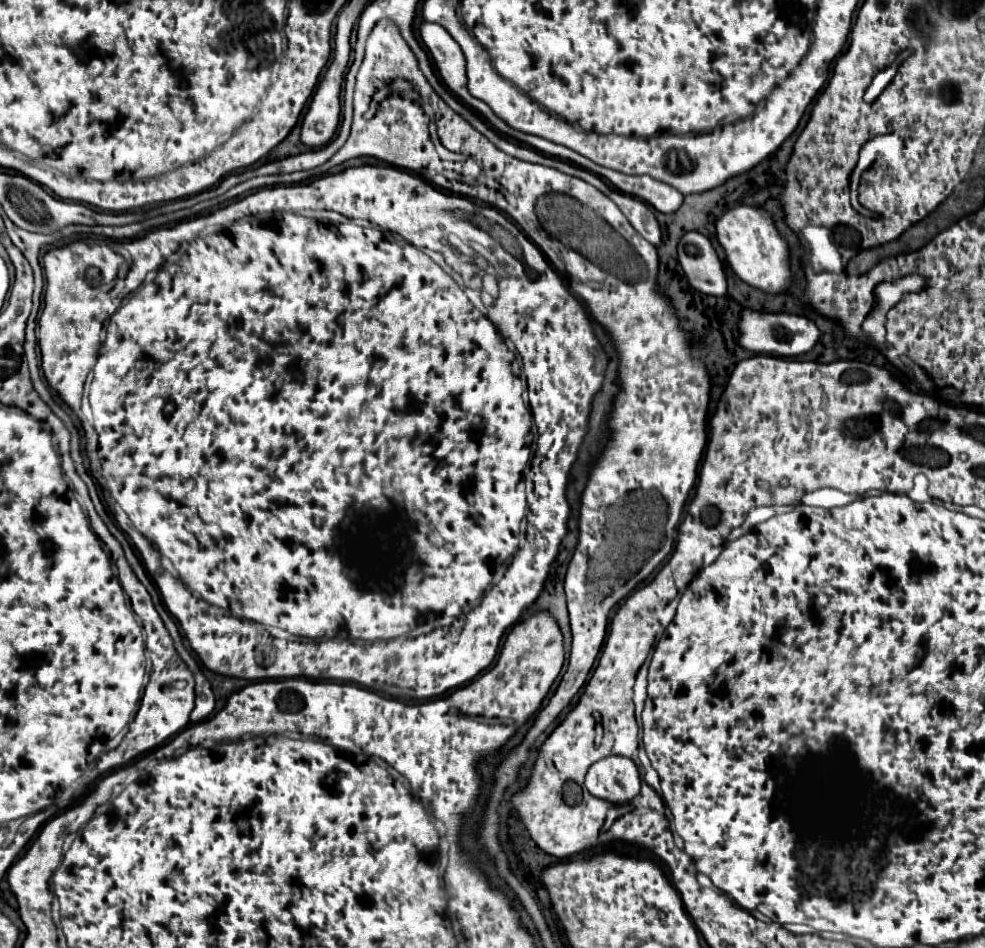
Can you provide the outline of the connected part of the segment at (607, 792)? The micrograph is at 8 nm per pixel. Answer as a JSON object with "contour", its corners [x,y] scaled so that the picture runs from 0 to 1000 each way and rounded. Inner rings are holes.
{"contour":[[[619,796],[605,803],[595,818],[593,830],[609,843],[619,847],[638,847],[644,839],[648,839],[652,828],[652,820],[648,807],[642,801]]]}

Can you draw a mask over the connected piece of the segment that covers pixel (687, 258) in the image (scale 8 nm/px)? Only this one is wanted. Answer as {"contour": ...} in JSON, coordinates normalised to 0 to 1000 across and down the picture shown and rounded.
{"contour":[[[696,246],[688,256],[688,275],[698,299],[717,311],[733,313],[739,309],[739,292],[721,252],[713,246]]]}

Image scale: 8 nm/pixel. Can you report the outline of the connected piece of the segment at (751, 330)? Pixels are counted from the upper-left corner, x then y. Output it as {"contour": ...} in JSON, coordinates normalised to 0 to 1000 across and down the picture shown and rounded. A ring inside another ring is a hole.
{"contour":[[[753,328],[753,366],[765,372],[778,372],[786,377],[810,377],[826,368],[826,364],[832,358],[832,347],[826,339],[804,332],[804,330],[778,330],[778,328]]]}

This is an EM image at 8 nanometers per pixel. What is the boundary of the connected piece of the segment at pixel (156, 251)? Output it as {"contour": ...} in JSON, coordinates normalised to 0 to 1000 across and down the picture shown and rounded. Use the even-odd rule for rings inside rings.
{"contour":[[[357,176],[357,178],[351,178],[351,180],[347,180],[347,182],[341,182],[341,185],[331,185],[331,187],[323,187],[323,189],[320,189],[320,190],[319,190],[319,191],[317,191],[317,192],[316,192],[316,193],[313,193],[313,194],[312,194],[312,195],[310,195],[310,194],[302,194],[302,195],[298,195],[298,196],[288,196],[288,197],[287,197],[287,196],[280,196],[280,197],[278,197],[278,198],[277,198],[277,197],[275,197],[275,198],[266,198],[266,199],[264,199],[264,200],[262,200],[262,201],[261,201],[261,203],[259,203],[259,204],[258,204],[258,206],[254,206],[254,208],[252,208],[252,210],[246,210],[246,211],[245,211],[245,212],[241,212],[241,213],[239,213],[239,214],[237,214],[237,215],[235,215],[235,216],[232,216],[232,217],[231,217],[231,218],[229,218],[229,219],[225,219],[225,220],[222,220],[222,222],[220,222],[220,223],[218,223],[218,224],[217,224],[217,225],[216,225],[216,227],[215,227],[215,226],[213,226],[213,227],[209,227],[209,228],[203,228],[203,229],[201,229],[201,230],[197,230],[197,231],[193,231],[193,232],[187,232],[187,233],[184,233],[184,234],[183,234],[183,235],[181,235],[181,236],[180,236],[180,237],[179,237],[179,238],[178,238],[178,239],[175,239],[175,241],[159,241],[159,242],[155,242],[155,243],[153,243],[153,244],[151,244],[151,245],[150,245],[150,248],[148,248],[148,250],[144,250],[144,252],[136,252],[136,254],[118,254],[118,252],[108,252],[108,250],[89,250],[89,252],[83,252],[83,254],[77,254],[77,256],[73,256],[73,258],[67,258],[67,261],[63,261],[63,263],[53,263],[53,265],[49,265],[49,267],[47,267],[47,269],[45,269],[45,288],[47,288],[47,307],[45,307],[45,328],[43,328],[43,332],[41,332],[41,336],[39,336],[39,364],[40,364],[40,369],[41,369],[41,377],[42,377],[42,379],[41,379],[41,380],[42,380],[42,384],[41,384],[41,387],[42,387],[42,390],[43,390],[43,393],[44,393],[44,397],[45,397],[45,398],[46,398],[46,400],[47,400],[47,402],[49,402],[49,406],[51,406],[51,408],[53,408],[53,410],[55,410],[55,412],[57,412],[57,415],[59,415],[59,417],[61,417],[61,421],[63,421],[63,423],[65,423],[65,425],[67,425],[67,427],[69,427],[69,429],[71,429],[71,431],[73,431],[73,434],[75,434],[75,436],[77,436],[77,438],[79,438],[79,442],[83,442],[83,444],[81,444],[81,446],[83,446],[83,450],[85,450],[85,455],[87,455],[87,476],[89,476],[89,480],[91,480],[91,482],[99,482],[99,478],[102,478],[102,488],[104,488],[104,504],[103,504],[103,512],[102,512],[102,513],[101,513],[101,514],[102,514],[102,515],[101,515],[101,516],[102,516],[102,518],[103,518],[103,523],[104,523],[104,525],[105,525],[105,528],[106,528],[106,530],[107,530],[107,532],[108,532],[108,534],[109,534],[109,535],[110,535],[110,537],[111,537],[111,538],[112,538],[112,539],[113,539],[113,541],[114,541],[114,543],[115,543],[115,545],[116,545],[116,547],[117,547],[117,550],[118,550],[118,552],[119,552],[119,554],[120,554],[120,556],[122,556],[122,558],[123,558],[123,559],[124,559],[124,560],[125,560],[125,561],[126,561],[126,562],[128,562],[128,563],[129,563],[129,565],[130,565],[130,566],[132,566],[132,571],[134,571],[134,573],[136,573],[136,577],[138,577],[138,581],[140,581],[140,583],[142,583],[142,588],[144,588],[144,594],[146,594],[146,598],[148,598],[148,602],[150,602],[150,607],[152,607],[152,609],[154,609],[154,611],[156,611],[156,615],[158,615],[158,617],[160,617],[160,621],[162,621],[162,626],[164,626],[164,630],[166,630],[166,636],[169,636],[169,640],[171,640],[171,645],[173,645],[173,647],[175,647],[175,649],[177,649],[177,651],[179,651],[179,653],[181,653],[181,657],[183,657],[183,661],[185,661],[185,666],[187,666],[187,668],[189,668],[189,674],[191,674],[191,678],[193,678],[193,682],[195,682],[195,685],[197,685],[197,689],[199,689],[199,691],[201,691],[201,693],[203,693],[203,695],[205,695],[205,699],[207,699],[207,701],[209,701],[209,704],[211,704],[211,706],[213,706],[213,708],[217,708],[217,710],[223,710],[223,712],[229,712],[229,714],[244,714],[244,716],[252,716],[252,718],[260,718],[260,716],[296,716],[296,714],[311,714],[311,716],[333,716],[333,718],[351,718],[351,720],[363,720],[363,723],[368,723],[368,725],[372,725],[372,727],[378,727],[378,729],[384,729],[384,731],[390,731],[390,733],[394,733],[394,735],[400,735],[400,737],[437,737],[437,735],[445,735],[445,733],[449,733],[449,731],[453,731],[453,729],[457,729],[457,727],[463,727],[463,725],[467,725],[467,723],[473,723],[473,720],[477,720],[477,718],[479,718],[479,716],[481,716],[481,714],[483,714],[483,712],[485,712],[485,710],[489,710],[489,708],[491,708],[491,706],[493,706],[493,704],[497,704],[497,699],[499,699],[499,697],[502,697],[502,693],[504,693],[504,689],[506,689],[506,680],[508,680],[508,672],[510,672],[510,670],[512,670],[512,668],[514,668],[514,664],[516,664],[516,661],[520,661],[520,659],[522,659],[522,657],[524,657],[524,655],[526,655],[526,651],[528,651],[528,649],[530,649],[530,645],[532,645],[532,642],[534,642],[534,640],[536,640],[536,638],[540,638],[540,636],[542,636],[542,634],[544,634],[544,630],[546,630],[546,628],[548,628],[548,623],[550,623],[550,617],[552,617],[552,613],[554,613],[554,609],[556,609],[556,602],[558,602],[558,596],[560,596],[560,592],[562,592],[562,590],[564,590],[564,585],[566,585],[566,577],[569,577],[569,573],[571,573],[571,566],[573,566],[573,564],[575,564],[575,547],[577,547],[577,543],[579,543],[579,533],[577,533],[577,528],[575,528],[575,505],[577,505],[577,499],[579,499],[579,493],[581,493],[581,488],[583,488],[583,484],[585,484],[585,478],[587,478],[587,472],[589,472],[589,467],[591,467],[591,463],[593,463],[593,459],[595,459],[595,450],[597,450],[597,438],[599,438],[599,431],[601,431],[601,419],[603,419],[603,415],[605,415],[605,412],[607,412],[607,410],[609,410],[609,406],[611,406],[611,398],[613,398],[613,389],[615,389],[615,385],[617,385],[617,377],[615,377],[615,372],[613,372],[613,370],[611,370],[611,368],[609,368],[609,364],[607,364],[607,358],[605,358],[605,353],[603,353],[603,351],[601,351],[601,341],[599,341],[599,336],[597,336],[597,332],[595,332],[595,328],[593,328],[593,324],[591,324],[591,322],[589,322],[589,318],[585,318],[585,315],[583,315],[583,311],[581,311],[581,309],[579,309],[579,307],[577,307],[577,303],[575,303],[575,301],[573,301],[573,296],[571,296],[571,294],[569,294],[569,290],[566,290],[566,288],[564,288],[564,286],[562,286],[562,284],[560,284],[560,280],[558,280],[558,277],[556,277],[556,275],[554,275],[554,271],[552,271],[552,269],[550,269],[550,265],[548,265],[548,263],[546,263],[546,261],[544,261],[544,258],[542,258],[542,256],[540,256],[540,254],[538,254],[538,252],[536,252],[536,250],[534,250],[534,248],[532,248],[532,246],[530,246],[530,244],[528,244],[528,242],[526,242],[526,239],[525,239],[525,238],[524,238],[524,237],[523,237],[523,236],[522,236],[522,235],[520,235],[520,233],[518,233],[518,231],[514,231],[514,229],[512,229],[512,227],[510,227],[510,225],[506,225],[506,223],[504,223],[504,220],[499,220],[499,218],[493,218],[493,216],[487,216],[487,218],[485,218],[485,216],[483,216],[483,214],[479,214],[479,212],[477,212],[477,210],[471,210],[471,208],[465,208],[465,206],[455,206],[455,204],[451,204],[451,201],[445,201],[445,199],[443,199],[443,197],[437,197],[437,195],[435,195],[435,193],[432,193],[432,191],[428,191],[428,189],[426,189],[426,187],[422,187],[422,185],[418,185],[418,182],[412,182],[412,180],[406,180],[406,178],[402,178],[402,176]],[[475,225],[485,225],[485,229],[493,229],[493,231],[495,231],[495,233],[502,233],[502,235],[506,235],[506,237],[508,237],[508,239],[512,239],[512,242],[514,242],[514,243],[515,243],[515,244],[517,244],[517,246],[518,246],[518,247],[520,247],[520,248],[521,248],[521,249],[522,249],[522,253],[521,253],[521,255],[520,255],[520,256],[519,256],[519,255],[518,255],[518,257],[517,257],[517,256],[516,256],[516,255],[514,255],[514,258],[510,258],[510,259],[511,259],[511,262],[512,262],[512,263],[513,263],[513,264],[514,264],[514,265],[516,265],[516,266],[517,266],[517,267],[510,267],[510,269],[508,269],[508,271],[504,271],[504,280],[506,280],[506,282],[512,282],[512,288],[506,288],[506,290],[507,290],[507,291],[508,291],[508,305],[506,305],[506,311],[504,311],[504,313],[502,313],[502,311],[497,311],[497,307],[491,307],[491,305],[489,305],[489,290],[491,290],[491,289],[492,289],[492,286],[491,286],[491,285],[490,285],[490,284],[492,284],[492,282],[494,282],[494,278],[492,278],[492,277],[491,277],[491,275],[490,275],[490,274],[489,274],[489,273],[487,273],[487,272],[486,272],[486,273],[485,273],[485,271],[481,271],[481,275],[480,275],[480,274],[479,274],[479,265],[478,265],[478,264],[477,264],[477,265],[476,265],[476,263],[475,263],[475,264],[474,264],[474,265],[467,265],[467,258],[477,258],[477,261],[481,261],[481,258],[487,258],[487,261],[491,261],[491,263],[499,263],[499,261],[502,261],[502,263],[506,263],[506,258],[508,258],[508,256],[506,256],[506,254],[504,254],[504,252],[502,252],[502,250],[499,250],[499,248],[497,248],[497,246],[493,246],[493,244],[489,244],[489,242],[487,242],[487,239],[485,239],[485,235],[481,235],[481,233],[477,233],[477,231],[473,231],[473,229],[479,229],[479,227],[475,227]],[[463,235],[467,235],[467,237],[473,237],[473,242],[471,242],[471,246],[469,246],[469,248],[463,248],[463,246],[465,246],[465,244],[463,244],[463,242],[465,242],[465,237],[463,237]],[[173,269],[181,269],[181,273],[179,273],[179,275],[177,275],[177,277],[173,277],[173,280],[169,280],[169,282],[160,282],[160,284],[158,284],[158,280],[164,280],[164,277],[166,277],[166,275],[169,275],[169,273],[171,273],[171,271],[173,271]],[[465,281],[466,281],[466,282],[467,282],[467,283],[464,283],[464,287],[465,287],[465,286],[466,286],[466,285],[469,285],[469,286],[470,286],[470,288],[469,288],[469,290],[470,290],[470,291],[469,291],[469,292],[470,292],[470,293],[471,293],[471,294],[473,294],[473,301],[475,301],[475,303],[477,303],[477,305],[483,305],[483,307],[487,307],[487,311],[489,311],[489,318],[491,318],[491,322],[493,322],[493,324],[495,324],[495,328],[496,328],[496,330],[495,330],[495,331],[494,331],[494,332],[489,332],[489,330],[487,330],[487,328],[485,328],[485,326],[483,326],[483,324],[481,324],[481,322],[479,322],[479,320],[477,320],[477,315],[475,315],[475,313],[473,313],[473,311],[471,311],[471,307],[469,307],[469,305],[467,305],[467,303],[465,303],[465,299],[463,299],[463,296],[461,296],[461,294],[459,294],[459,292],[457,292],[457,290],[455,290],[455,288],[454,288],[454,285],[455,285],[455,283],[460,283],[460,284],[462,284],[462,282],[465,282]],[[152,288],[156,288],[156,290],[157,290],[157,291],[156,291],[156,293],[155,293],[155,294],[153,294],[153,295],[152,295],[152,294],[151,294],[151,289],[152,289]],[[81,423],[83,423],[83,428],[82,428],[82,430],[92,430],[92,432],[93,432],[93,435],[92,435],[92,437],[93,437],[93,442],[94,442],[94,450],[95,450],[95,453],[96,453],[96,455],[97,455],[97,457],[98,457],[98,458],[99,458],[99,459],[93,459],[93,446],[91,446],[91,444],[87,444],[87,442],[85,442],[85,438],[83,438],[83,434],[81,434]],[[516,590],[520,590],[520,592],[519,592],[519,594],[518,594],[518,596],[517,596],[517,597],[516,597],[516,599],[515,599],[515,600],[514,600],[514,602],[513,602],[513,603],[512,603],[512,604],[511,604],[511,607],[510,607],[510,611],[508,611],[508,613],[506,613],[506,615],[504,615],[504,616],[503,616],[503,617],[499,617],[499,604],[502,604],[502,602],[503,602],[503,603],[504,603],[504,601],[505,601],[505,599],[507,599],[507,598],[508,598],[508,597],[510,597],[510,596],[511,596],[511,595],[512,595],[512,594],[513,594],[513,593],[514,593],[514,592],[515,592],[515,591],[516,591]],[[485,632],[487,632],[487,633],[488,633],[488,634],[487,634],[487,638],[485,638],[485,640],[481,640],[481,642],[479,642],[479,645],[477,645],[477,647],[475,647],[475,649],[471,649],[471,651],[469,651],[469,653],[461,653],[461,655],[459,655],[459,659],[455,659],[455,661],[452,661],[452,649],[455,649],[455,651],[467,651],[467,649],[469,649],[469,647],[471,647],[471,645],[473,645],[473,640],[475,640],[475,638],[479,638],[479,636],[483,636],[483,634],[485,634]],[[268,659],[276,659],[276,661],[284,661],[284,664],[288,664],[288,666],[292,666],[292,668],[296,668],[296,670],[301,670],[301,672],[307,672],[307,674],[298,674],[298,678],[296,678],[296,676],[286,676],[286,674],[282,674],[282,672],[276,672],[276,670],[274,670],[274,668],[272,668],[272,666],[270,666],[270,664],[268,664]]]}

